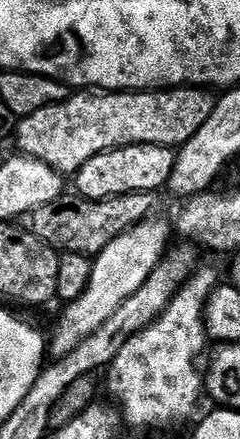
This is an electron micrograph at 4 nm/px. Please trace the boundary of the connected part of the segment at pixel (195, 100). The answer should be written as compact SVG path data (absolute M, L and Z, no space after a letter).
M175 87L173 89L155 89L152 91L103 91L101 89L82 89L71 94L63 103L40 109L25 116L19 122L16 132L17 150L23 155L31 155L63 173L76 173L85 163L92 161L105 151L115 151L132 145L160 145L171 149L181 148L212 117L215 96L201 87Z

